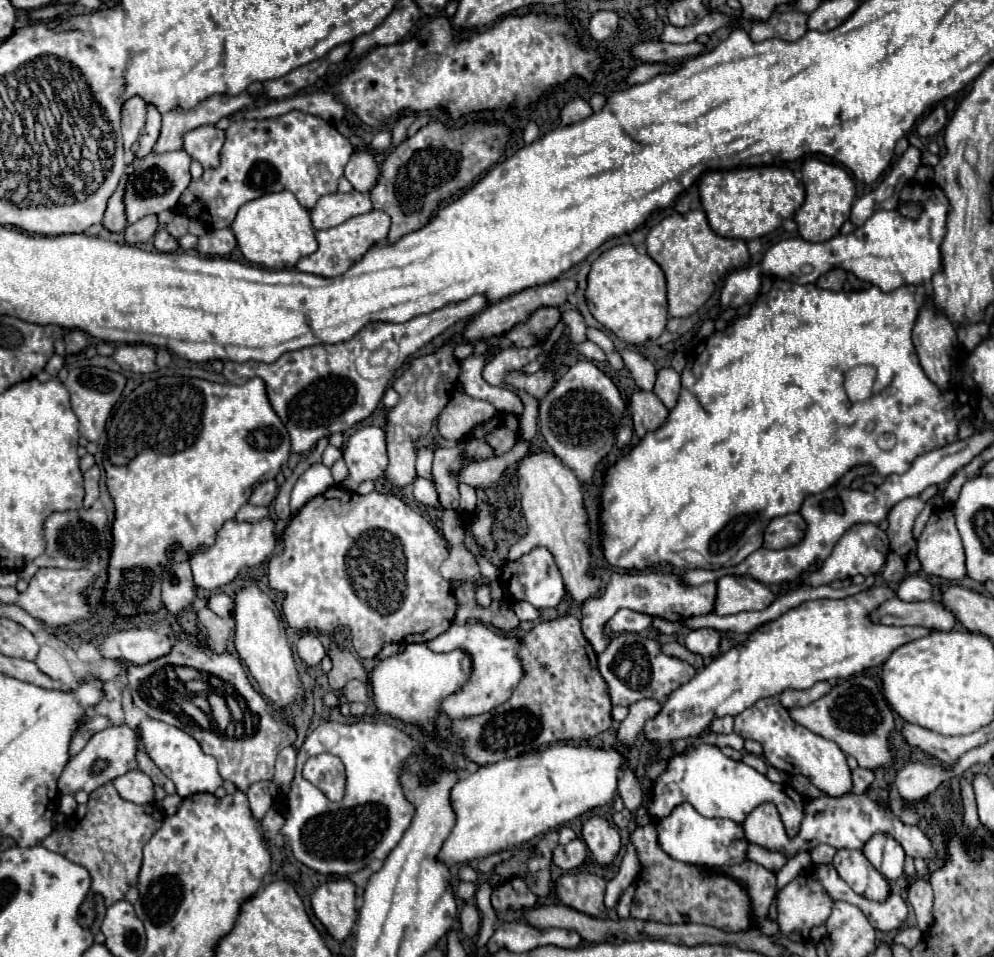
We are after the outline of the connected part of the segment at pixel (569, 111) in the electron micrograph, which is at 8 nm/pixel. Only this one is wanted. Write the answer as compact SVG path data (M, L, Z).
M572 99L560 113L560 121L562 125L572 125L572 123L578 123L582 119L586 119L588 115L592 113L590 105L584 101L584 99Z

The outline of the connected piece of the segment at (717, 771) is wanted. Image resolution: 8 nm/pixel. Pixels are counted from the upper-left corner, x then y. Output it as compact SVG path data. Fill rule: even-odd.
M700 745L690 755L674 755L668 763L668 769L656 779L656 787L652 787L648 799L648 811L656 819L662 819L668 813L672 813L674 807L686 801L692 803L696 811L702 813L704 817L732 819L738 825L742 825L744 817L752 813L756 805L762 805L764 801L772 801L776 803L778 813L790 837L796 837L796 833L800 831L800 821L804 819L802 795L798 795L790 785L772 783L756 769L744 765L742 761L734 761L722 755L722 751L716 745Z

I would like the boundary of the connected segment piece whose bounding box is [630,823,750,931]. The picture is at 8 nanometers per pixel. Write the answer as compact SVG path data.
M654 823L634 829L630 839L636 845L642 863L642 873L636 879L638 889L632 903L632 917L660 923L700 923L724 931L750 929L750 901L746 891L734 879L718 871L700 873L694 865L668 857L658 845Z

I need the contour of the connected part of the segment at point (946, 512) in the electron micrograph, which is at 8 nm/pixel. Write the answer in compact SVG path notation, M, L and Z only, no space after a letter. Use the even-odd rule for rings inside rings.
M948 507L936 509L930 515L922 535L918 537L918 559L928 575L936 575L946 581L966 577L964 547L954 515Z

